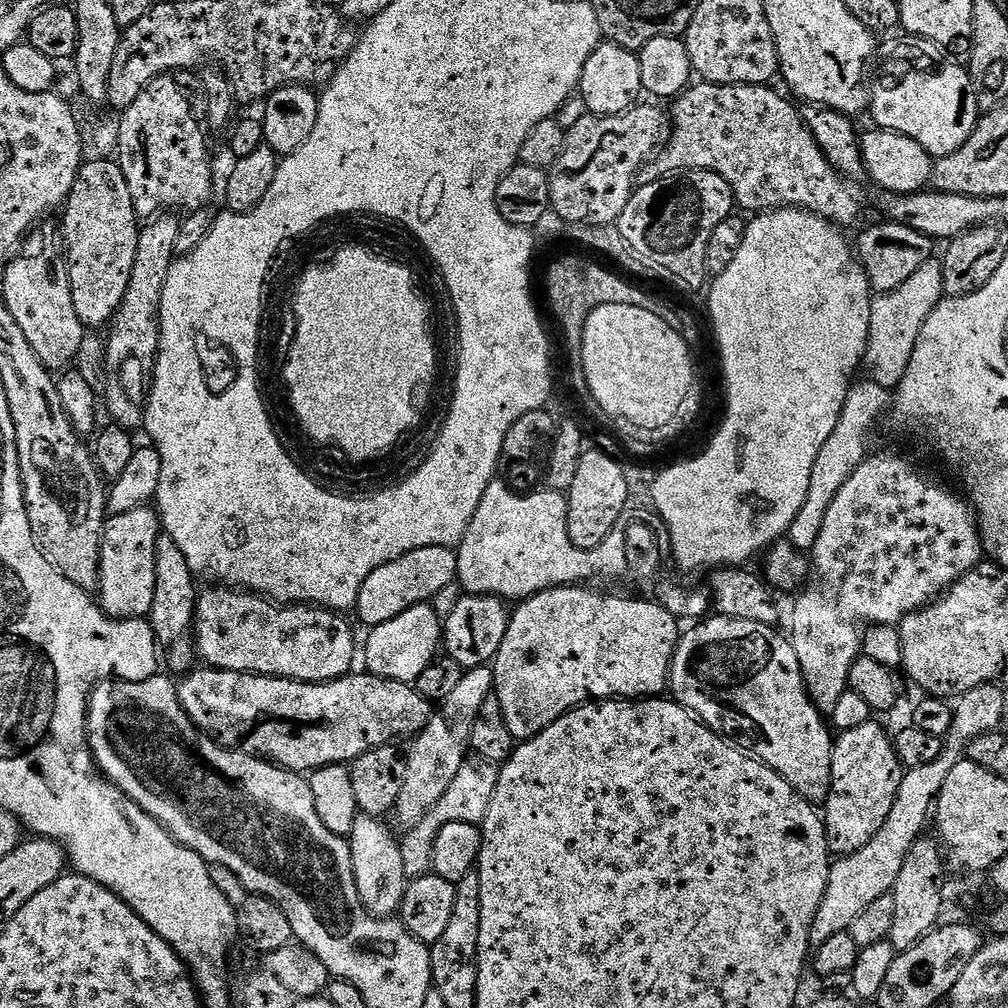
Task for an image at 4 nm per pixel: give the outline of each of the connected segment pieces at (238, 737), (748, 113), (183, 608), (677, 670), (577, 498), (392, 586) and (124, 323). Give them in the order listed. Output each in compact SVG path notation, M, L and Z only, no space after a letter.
M200 666L179 681L176 693L182 710L194 722L196 729L209 736L214 743L224 748L235 748L247 756L258 756L289 772L311 774L317 768L331 764L347 765L375 748L391 745L396 742L392 740L399 736L419 734L428 725L434 711L433 701L417 692L412 684L403 684L401 680L384 680L371 674L356 675L349 674L321 684L307 684L281 676L223 672L220 668Z
M693 83L687 91L675 97L672 112L670 108L668 149L666 144L651 161L650 168L656 174L672 174L677 170L718 174L732 187L733 201L739 207L741 204L748 214L771 212L773 208L803 208L834 225L854 223L860 216L860 200L852 193L848 185L851 183L830 166L826 154L822 154L818 142L804 123L801 109L796 109L797 105L791 99L788 101L779 96L774 89L762 84Z
M166 534L160 535L156 547L156 581L154 582L154 606L150 623L156 635L156 643L162 649L163 659L164 656L168 659L173 673L187 673L198 660L194 643L194 621L198 595L195 579L197 580L197 577L192 567L186 562L186 554L178 550L178 542L174 542L174 538Z
M719 614L704 618L681 635L676 643L668 675L671 699L692 713L711 732L717 732L735 747L773 768L795 792L813 806L823 805L832 785L833 733L825 717L816 709L804 685L791 639L779 636L770 624L746 622Z
M585 451L577 462L573 484L566 491L568 501L568 533L570 542L579 548L594 549L614 530L620 516L625 515L630 495L623 473L624 464L604 452Z
M423 548L402 554L402 558L386 566L378 566L378 570L366 578L358 594L355 611L360 612L360 620L367 626L390 622L390 618L398 618L398 614L414 606L431 602L438 590L457 583L457 570L456 552L451 548Z
M161 214L143 225L138 238L138 254L134 254L134 266L130 270L130 286L111 321L112 333L104 350L104 388L108 393L103 394L102 404L108 407L111 419L127 430L143 425L152 373L156 371L156 355L160 352L162 290L180 244L180 224L172 216L175 215Z

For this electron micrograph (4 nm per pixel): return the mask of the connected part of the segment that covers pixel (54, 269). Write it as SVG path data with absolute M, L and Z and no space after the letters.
M52 244L26 252L7 261L2 298L10 314L14 314L14 322L22 326L26 342L30 342L34 354L38 354L42 363L50 370L67 369L67 364L79 354L86 335L78 310L74 310L68 265L63 255L55 256L56 248Z

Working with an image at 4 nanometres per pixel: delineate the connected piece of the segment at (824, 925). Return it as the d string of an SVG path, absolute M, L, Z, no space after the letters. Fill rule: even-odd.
M983 684L957 697L953 705L953 720L947 735L943 737L940 756L930 765L907 769L895 795L889 817L860 851L852 855L837 857L829 867L826 892L818 911L811 922L811 947L822 946L826 940L845 933L854 918L874 900L887 895L897 881L898 873L906 860L910 846L922 835L926 816L931 813L942 783L954 766L965 757L970 742L984 733L997 731L1006 708L1005 691L999 685Z

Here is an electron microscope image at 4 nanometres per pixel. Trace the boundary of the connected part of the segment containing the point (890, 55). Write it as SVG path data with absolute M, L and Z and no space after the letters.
M907 34L901 37L897 44L888 44L881 52L879 49L875 61L872 92L870 88L870 112L872 108L875 127L914 138L933 158L954 154L968 141L982 115L972 74L963 63L947 60L952 58L934 42Z

